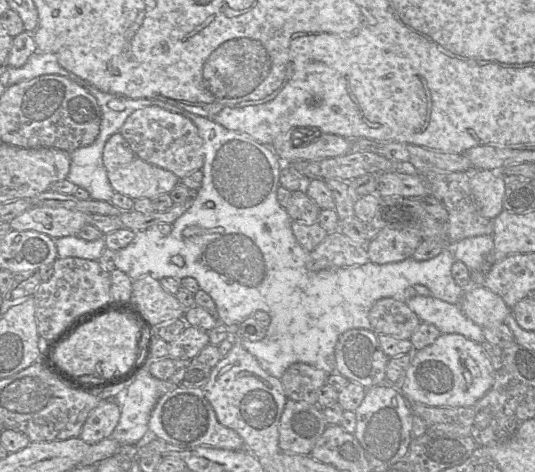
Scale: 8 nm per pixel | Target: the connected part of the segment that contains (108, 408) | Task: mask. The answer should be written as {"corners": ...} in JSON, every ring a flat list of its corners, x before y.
{"corners":[[106,400,88,415,79,438,88,444,99,442,111,436,121,415,121,408,114,400]]}

